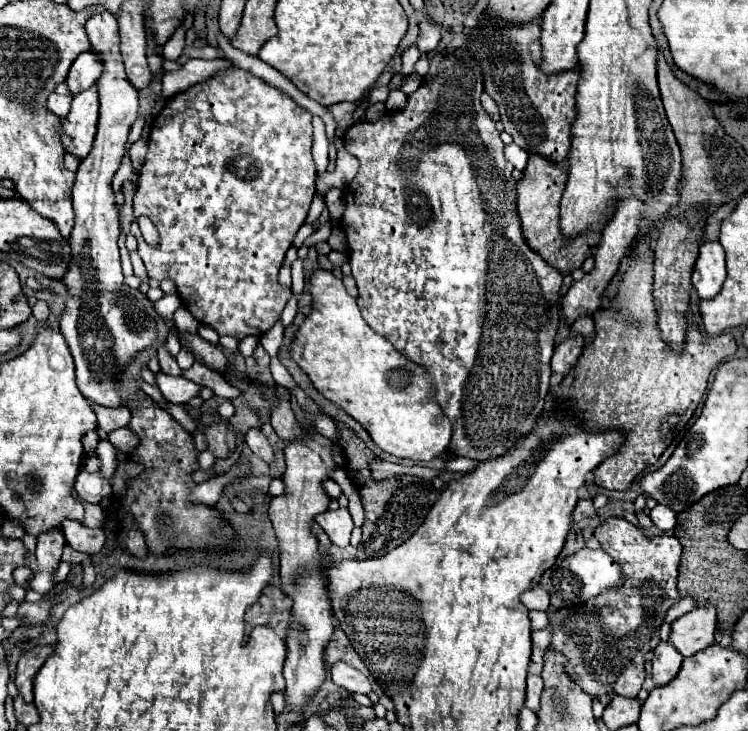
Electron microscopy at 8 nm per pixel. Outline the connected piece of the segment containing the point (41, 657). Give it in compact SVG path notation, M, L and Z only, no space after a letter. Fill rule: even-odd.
M36 645L28 651L22 653L20 661L18 661L18 671L16 671L16 687L20 691L20 695L24 697L24 701L32 703L34 701L34 693L32 693L32 681L36 677L36 673L40 671L40 667L44 665L44 661L54 653L52 645Z

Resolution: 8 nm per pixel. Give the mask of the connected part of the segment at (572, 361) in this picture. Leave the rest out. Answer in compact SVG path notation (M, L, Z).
M568 337L564 343L560 343L554 349L552 371L558 375L566 375L568 371L572 371L578 363L580 353L582 353L582 345L584 345L582 337Z

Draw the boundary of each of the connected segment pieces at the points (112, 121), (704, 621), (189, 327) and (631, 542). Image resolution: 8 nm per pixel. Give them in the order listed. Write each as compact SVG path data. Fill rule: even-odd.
M108 11L92 15L86 23L86 33L90 49L102 57L100 61L104 65L104 71L96 81L100 117L94 147L80 163L72 191L76 225L70 235L72 263L62 277L68 287L68 301L60 319L60 331L72 351L76 383L82 395L104 407L120 407L120 375L124 373L128 359L152 345L158 333L152 301L142 291L130 289L122 283L124 275L118 253L120 223L112 191L112 177L126 153L128 131L138 115L138 91L132 87L124 71L116 17Z
M696 607L670 625L670 643L682 657L696 655L714 643L716 609Z
M178 309L176 313L174 313L174 323L176 323L176 327L178 327L178 331L188 331L188 333L196 333L196 329L198 329L198 321L192 317L192 313L188 313L188 309Z
M608 517L594 529L602 549L610 553L622 569L624 583L620 589L606 589L600 597L580 605L556 609L550 617L552 651L568 659L568 673L584 693L600 697L616 693L636 697L644 683L644 655L660 643L660 625L666 611L680 599L676 589L678 563L682 545L674 535L646 537L642 529L626 519ZM640 629L640 633L636 633Z

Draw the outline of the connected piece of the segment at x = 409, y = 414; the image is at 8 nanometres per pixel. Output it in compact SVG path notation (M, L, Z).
M314 269L310 275L310 293L312 293L312 311L298 327L294 341L290 345L290 355L298 367L308 375L312 385L334 405L344 409L352 419L356 419L372 437L372 441L386 453L412 459L416 463L430 461L442 453L452 437L452 425L442 413L440 405L430 397L430 381L424 367L408 361L376 331L368 327L362 319L356 299L346 291L340 277L334 277L330 271Z

